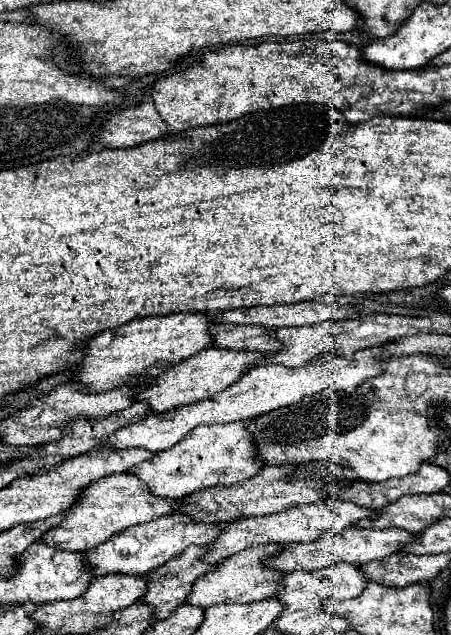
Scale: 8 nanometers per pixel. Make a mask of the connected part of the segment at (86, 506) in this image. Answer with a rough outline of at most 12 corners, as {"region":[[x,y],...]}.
{"region":[[136,475],[84,491],[42,541],[90,551],[118,531],[178,513]]}

